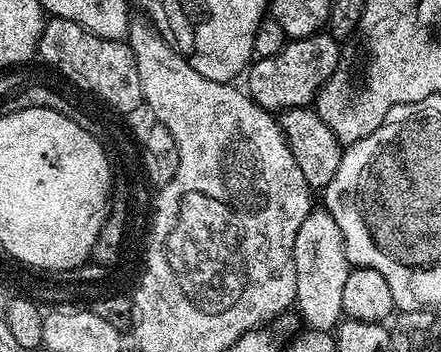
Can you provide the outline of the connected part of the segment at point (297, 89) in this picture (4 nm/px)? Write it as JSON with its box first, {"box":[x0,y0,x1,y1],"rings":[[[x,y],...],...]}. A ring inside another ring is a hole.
{"box":[245,32,342,112],"rings":[[[329,32],[296,38],[287,41],[278,55],[258,58],[245,75],[245,89],[257,106],[271,112],[309,107],[317,99],[323,84],[336,72],[341,57],[342,46],[339,39],[332,37]]]}

